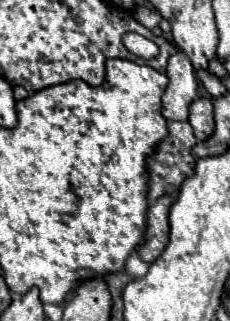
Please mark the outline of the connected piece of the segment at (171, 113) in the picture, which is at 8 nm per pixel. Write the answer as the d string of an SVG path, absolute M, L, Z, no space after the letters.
M174 52L168 58L166 76L170 84L162 96L162 116L166 120L188 120L188 106L198 98L198 80L184 52Z

